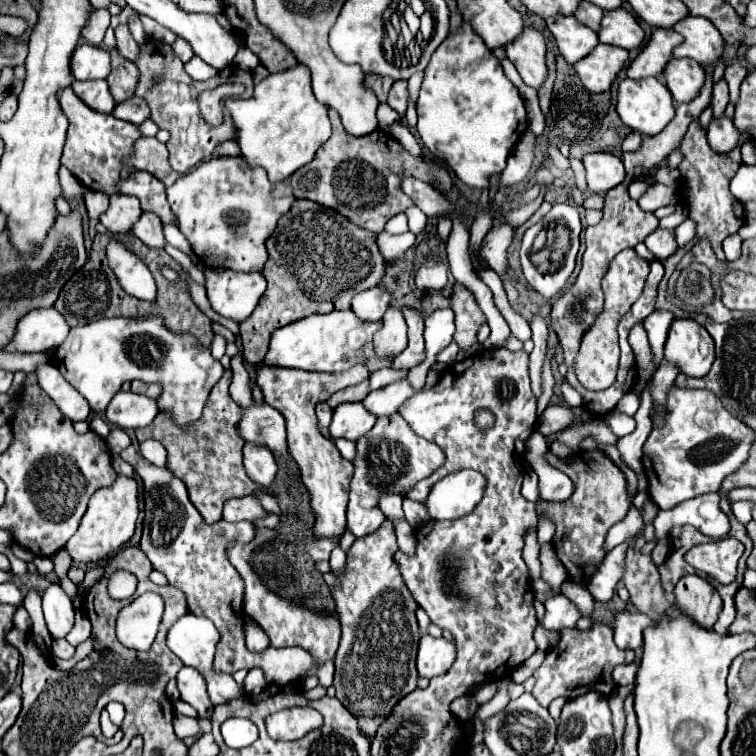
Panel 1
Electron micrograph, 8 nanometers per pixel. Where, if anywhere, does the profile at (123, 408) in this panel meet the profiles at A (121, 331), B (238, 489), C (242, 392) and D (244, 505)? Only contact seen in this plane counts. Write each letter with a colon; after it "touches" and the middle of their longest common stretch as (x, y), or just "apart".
A: touches (110, 400)
B: touches (147, 424)
C: apart
D: apart

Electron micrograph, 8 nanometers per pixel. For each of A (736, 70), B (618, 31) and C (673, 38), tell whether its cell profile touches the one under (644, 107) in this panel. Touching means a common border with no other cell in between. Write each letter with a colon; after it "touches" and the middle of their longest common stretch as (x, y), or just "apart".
A: apart
B: apart
C: touches (643, 78)

